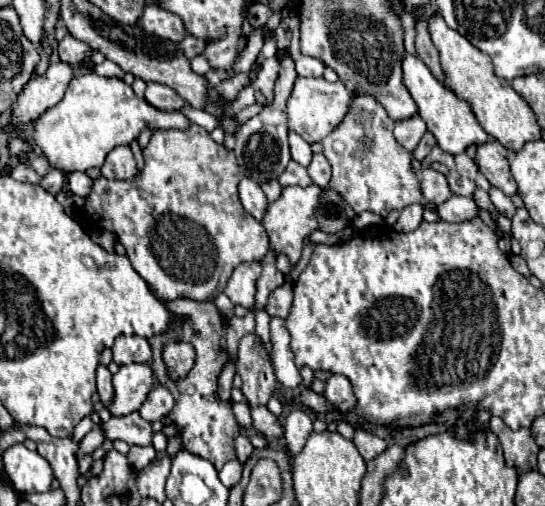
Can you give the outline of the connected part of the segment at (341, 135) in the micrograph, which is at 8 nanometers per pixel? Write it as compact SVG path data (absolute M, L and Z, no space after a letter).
M355 92L341 124L321 142L333 168L329 188L337 190L357 214L371 210L387 216L391 210L403 210L413 202L425 206L419 180L411 168L411 154L395 142L393 124L381 102Z

